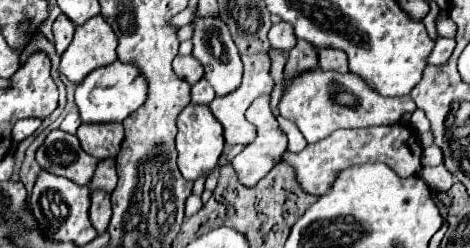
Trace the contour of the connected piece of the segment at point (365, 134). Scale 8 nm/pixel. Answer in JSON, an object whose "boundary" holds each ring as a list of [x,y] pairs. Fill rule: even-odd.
{"boundary":[[[392,125],[392,127],[368,127],[368,129],[338,129],[330,137],[306,145],[300,153],[284,153],[282,161],[286,161],[296,177],[302,189],[310,195],[324,195],[330,189],[330,183],[334,177],[350,167],[350,165],[362,165],[362,163],[386,163],[390,169],[394,169],[400,177],[410,177],[422,171],[422,147],[416,139],[416,133],[406,125]]]}

